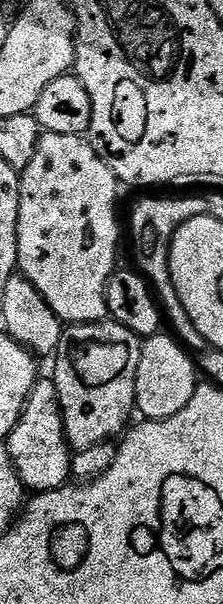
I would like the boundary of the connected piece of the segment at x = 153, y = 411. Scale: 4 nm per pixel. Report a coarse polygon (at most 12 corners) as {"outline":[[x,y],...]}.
{"outline":[[178,338],[142,340],[135,405],[144,420],[189,405],[196,360]]}

